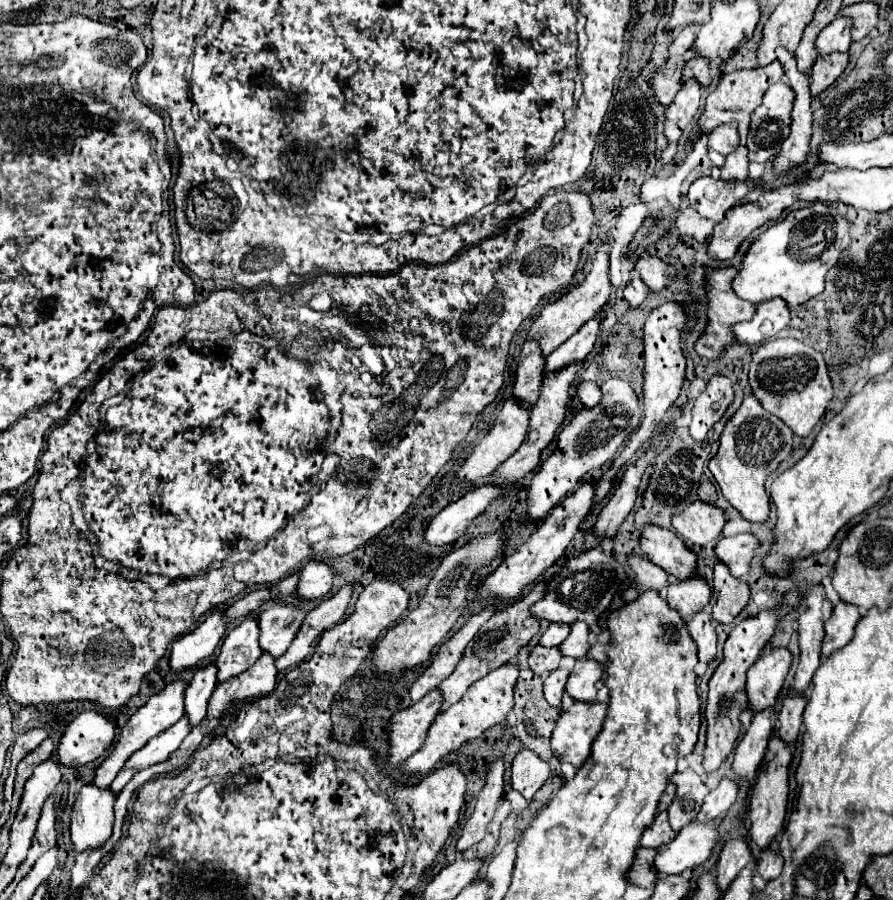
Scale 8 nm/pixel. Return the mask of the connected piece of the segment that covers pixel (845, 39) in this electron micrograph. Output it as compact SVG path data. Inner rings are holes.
M837 16L831 24L827 24L827 28L823 28L823 32L819 32L815 40L817 54L829 56L833 52L847 52L851 44L849 30L851 30L851 20Z

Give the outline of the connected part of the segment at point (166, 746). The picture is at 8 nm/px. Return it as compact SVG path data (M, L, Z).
M183 716L177 724L173 724L173 728L161 732L159 736L151 738L147 746L143 746L139 752L135 752L127 764L123 766L123 772L119 772L119 776L113 780L111 784L111 792L115 792L115 796L123 790L123 786L143 768L153 766L157 762L163 762L169 758L169 754L173 750L179 748L179 744L185 740L185 736L191 732L191 726L187 722L187 718Z

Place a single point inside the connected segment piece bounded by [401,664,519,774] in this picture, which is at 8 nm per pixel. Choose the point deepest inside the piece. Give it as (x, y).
(486, 703)

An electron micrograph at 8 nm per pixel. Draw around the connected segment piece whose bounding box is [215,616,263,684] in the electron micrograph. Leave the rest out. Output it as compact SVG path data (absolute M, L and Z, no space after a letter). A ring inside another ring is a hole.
M249 616L239 626L229 630L221 642L221 650L215 660L217 682L221 684L233 676L239 676L251 668L251 664L255 664L261 654L257 618Z

